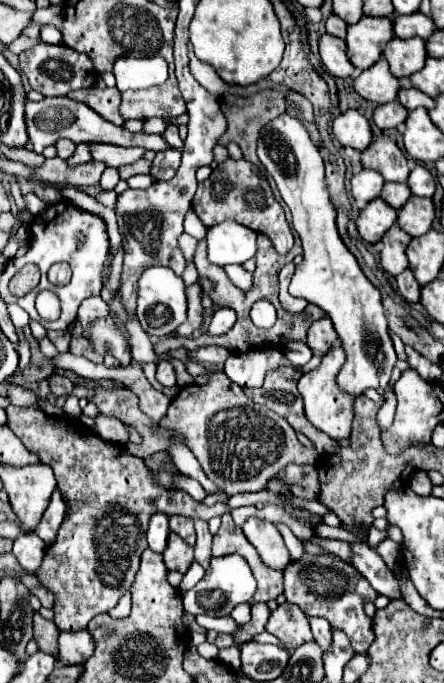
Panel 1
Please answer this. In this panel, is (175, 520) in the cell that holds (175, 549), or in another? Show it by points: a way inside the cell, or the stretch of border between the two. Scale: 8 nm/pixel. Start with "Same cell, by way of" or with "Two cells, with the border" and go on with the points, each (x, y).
Two cells, with the border (171, 532), (177, 533), (188, 545), (193, 546)

